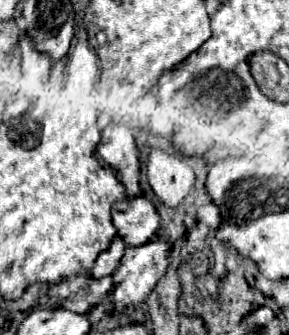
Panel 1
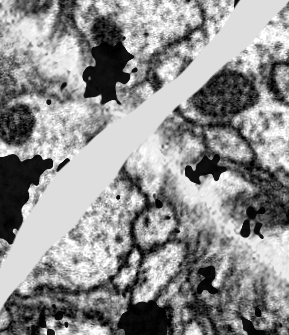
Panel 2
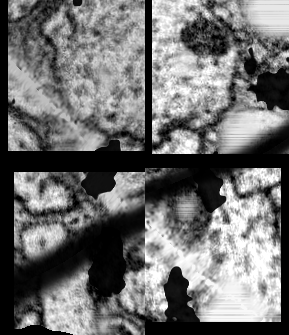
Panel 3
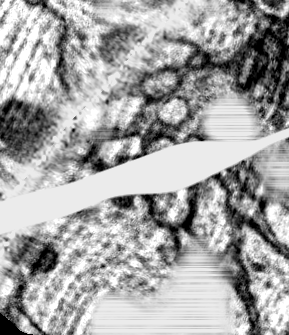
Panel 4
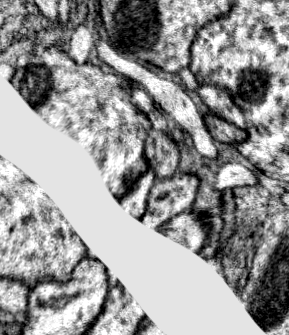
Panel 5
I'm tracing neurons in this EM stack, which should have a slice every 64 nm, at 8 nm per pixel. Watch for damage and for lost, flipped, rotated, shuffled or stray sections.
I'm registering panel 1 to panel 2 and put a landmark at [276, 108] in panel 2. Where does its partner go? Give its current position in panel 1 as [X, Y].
[273, 106]

